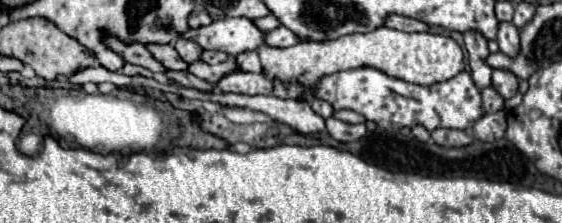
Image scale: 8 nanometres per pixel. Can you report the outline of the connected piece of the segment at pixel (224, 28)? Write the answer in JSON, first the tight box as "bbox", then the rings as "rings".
{"bbox":[186,18,264,56],"rings":[[[224,18],[198,30],[190,28],[186,38],[196,40],[204,50],[222,50],[230,56],[258,50],[264,44],[264,32],[248,18]]]}

